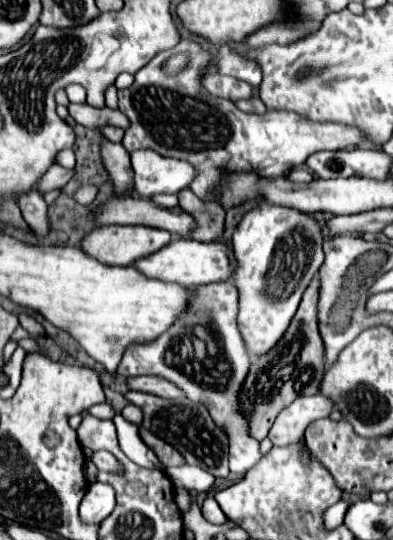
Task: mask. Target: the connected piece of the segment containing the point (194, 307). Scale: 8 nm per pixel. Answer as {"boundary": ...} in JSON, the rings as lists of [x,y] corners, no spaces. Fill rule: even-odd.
{"boundary":[[[232,281],[210,283],[196,287],[198,299],[190,305],[188,313],[170,327],[160,339],[148,345],[130,347],[120,365],[118,373],[126,377],[134,375],[160,375],[178,385],[188,399],[208,407],[212,419],[230,433],[230,471],[246,475],[262,459],[260,443],[248,437],[246,421],[238,413],[238,391],[248,373],[250,355],[238,333],[238,289]]]}

